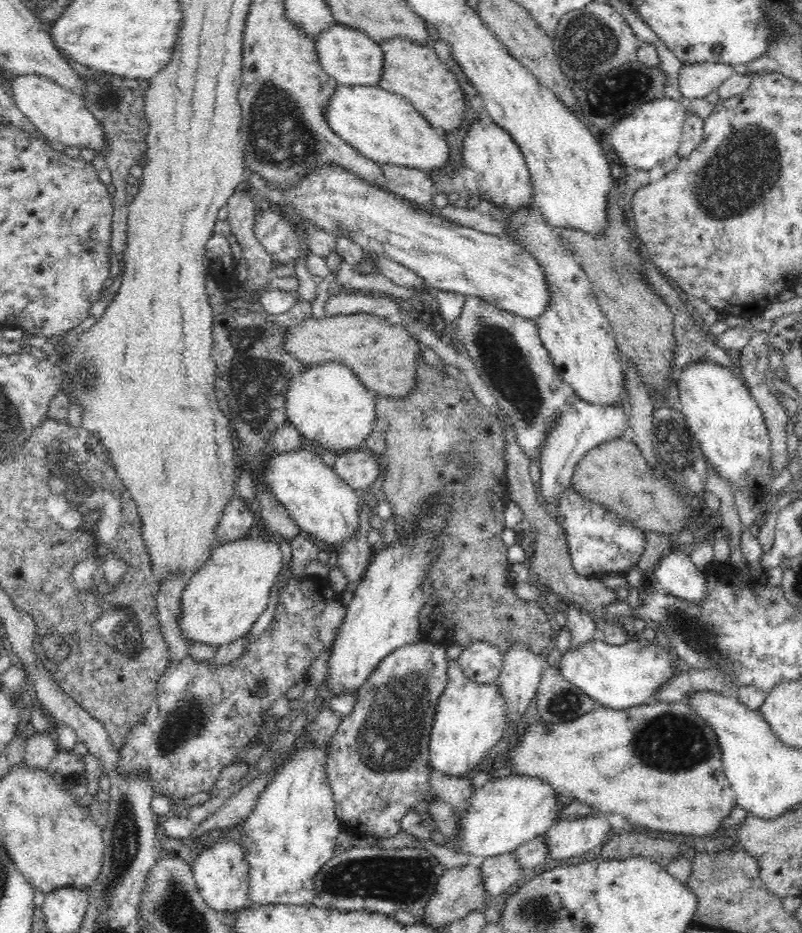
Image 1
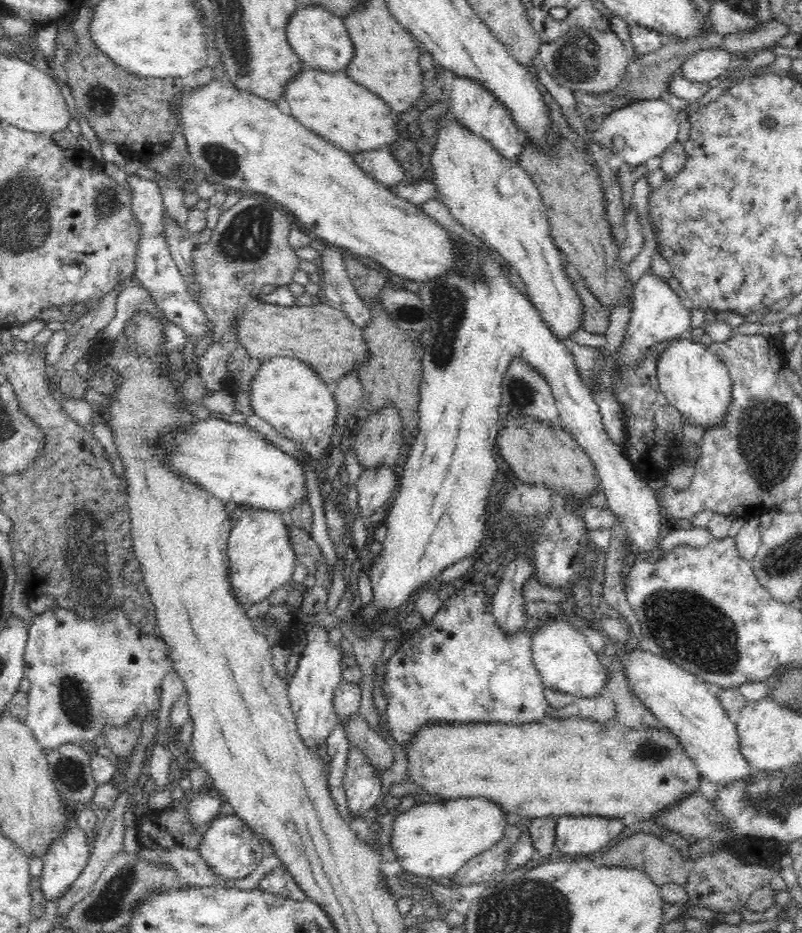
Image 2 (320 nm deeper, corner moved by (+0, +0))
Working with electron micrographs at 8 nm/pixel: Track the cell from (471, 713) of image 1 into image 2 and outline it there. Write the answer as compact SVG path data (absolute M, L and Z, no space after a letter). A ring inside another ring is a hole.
M480 584L465 585L460 590L455 590L455 593L444 600L438 612L432 617L432 620L426 621L422 628L419 628L413 634L403 633L400 648L391 656L385 664L385 675L383 676L383 696L386 698L386 721L389 725L391 736L400 745L405 746L411 741L414 733L426 723L436 721L436 723L502 723L507 725L521 725L529 722L536 722L546 717L549 708L546 700L543 682L533 663L532 656L532 629L526 628L515 633L506 633L500 629L494 615L492 615L492 605L490 595L485 587Z

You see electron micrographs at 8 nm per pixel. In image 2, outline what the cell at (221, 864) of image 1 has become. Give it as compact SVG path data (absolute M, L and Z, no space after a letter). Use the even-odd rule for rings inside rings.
M224 811L209 823L210 828L202 835L202 841L197 850L208 862L210 869L220 878L238 880L246 878L262 862L264 848L262 838L255 834L240 818Z

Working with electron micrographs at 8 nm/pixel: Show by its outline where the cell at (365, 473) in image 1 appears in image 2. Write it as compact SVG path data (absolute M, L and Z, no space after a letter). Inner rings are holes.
M392 405L368 415L352 450L363 469L380 465L392 468L398 462L405 445L402 428L402 415Z

